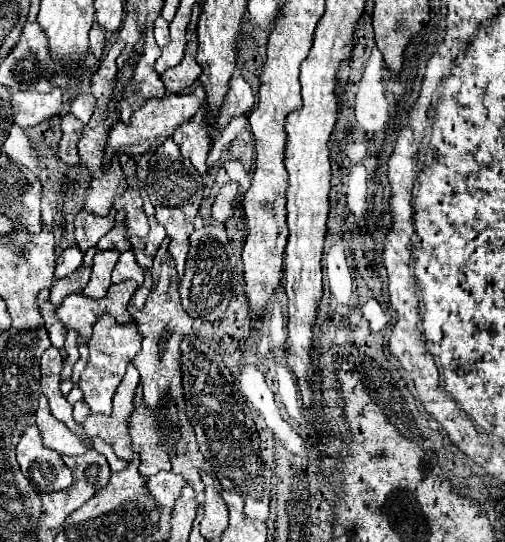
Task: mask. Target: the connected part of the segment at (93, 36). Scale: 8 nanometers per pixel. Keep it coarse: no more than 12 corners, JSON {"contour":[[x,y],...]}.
{"contour":[[93,24],[89,32],[89,48],[99,60],[105,48],[105,28]]}

